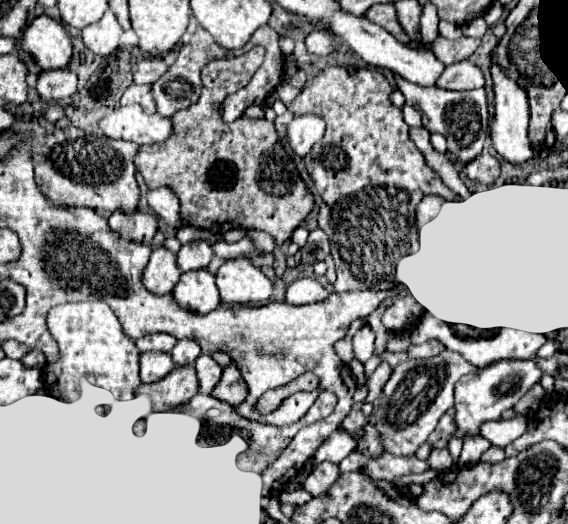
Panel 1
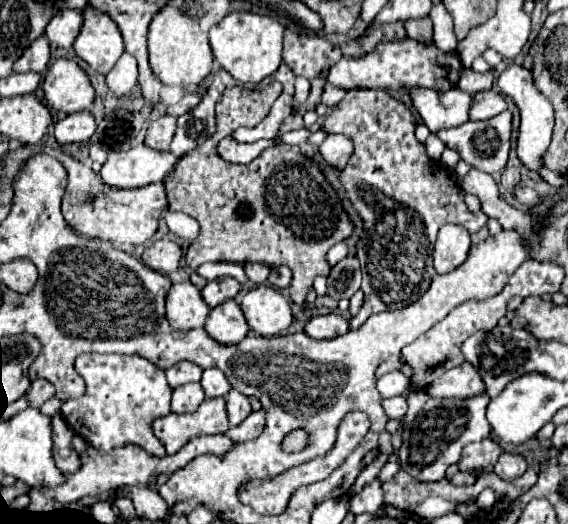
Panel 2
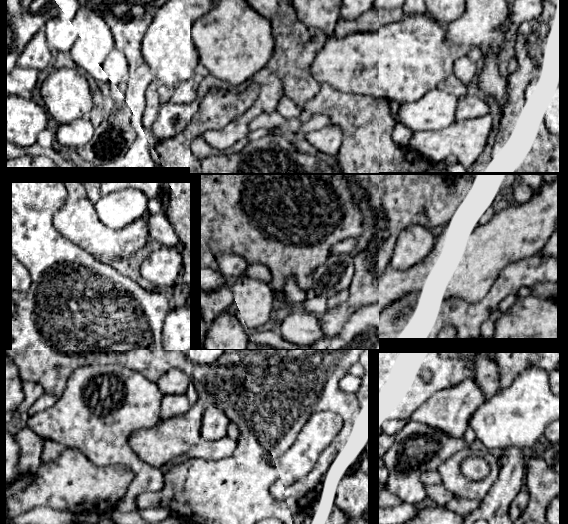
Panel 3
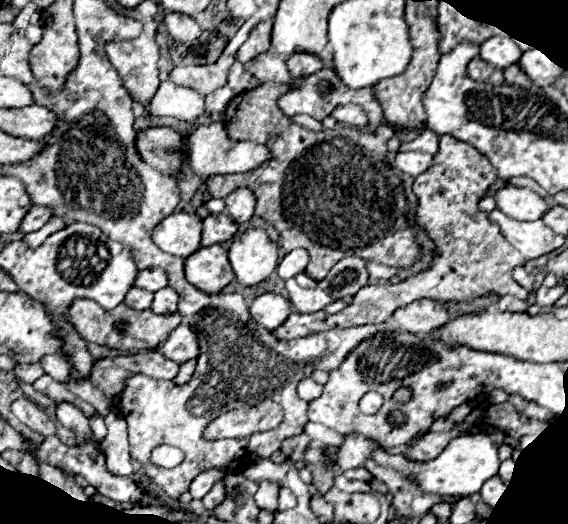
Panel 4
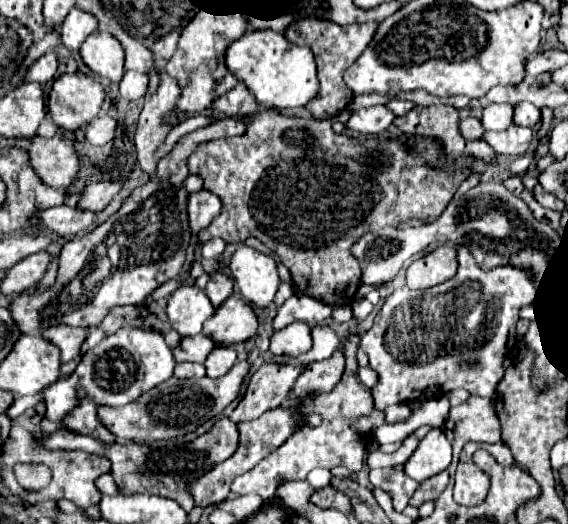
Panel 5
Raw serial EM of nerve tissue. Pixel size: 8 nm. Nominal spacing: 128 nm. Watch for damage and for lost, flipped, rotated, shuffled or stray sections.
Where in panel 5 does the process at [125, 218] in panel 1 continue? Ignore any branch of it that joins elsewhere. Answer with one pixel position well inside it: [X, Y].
[203, 207]

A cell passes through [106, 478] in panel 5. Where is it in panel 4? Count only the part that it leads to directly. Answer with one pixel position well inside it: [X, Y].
[54, 366]

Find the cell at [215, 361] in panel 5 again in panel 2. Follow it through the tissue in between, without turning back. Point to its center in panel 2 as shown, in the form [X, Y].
[215, 385]

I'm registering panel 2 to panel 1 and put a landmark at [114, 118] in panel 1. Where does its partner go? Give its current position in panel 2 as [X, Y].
[135, 156]

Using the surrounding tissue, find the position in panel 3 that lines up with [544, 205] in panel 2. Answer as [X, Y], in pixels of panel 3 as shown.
[532, 208]

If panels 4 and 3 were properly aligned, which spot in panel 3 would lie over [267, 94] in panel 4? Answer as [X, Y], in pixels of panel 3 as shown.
[179, 135]

